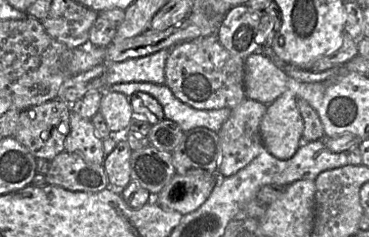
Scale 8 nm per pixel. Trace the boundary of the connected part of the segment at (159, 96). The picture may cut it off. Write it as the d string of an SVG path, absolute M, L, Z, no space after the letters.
M119 83L110 86L108 91L119 92L129 98L137 92L150 94L162 105L165 118L176 122L184 132L197 127L205 127L218 133L232 112L229 108L218 110L195 109L178 100L165 84Z

